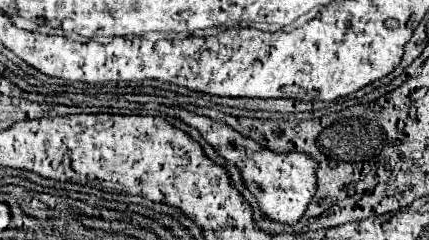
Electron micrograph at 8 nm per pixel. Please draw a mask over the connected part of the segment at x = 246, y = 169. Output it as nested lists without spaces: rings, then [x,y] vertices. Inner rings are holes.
[[[167,107],[167,115],[179,117],[187,125],[193,125],[195,129],[199,129],[207,143],[211,143],[227,161],[235,163],[241,169],[247,189],[259,199],[261,211],[267,217],[271,217],[275,221],[283,221],[283,223],[295,223],[305,213],[307,205],[311,203],[311,199],[315,195],[317,169],[319,169],[319,163],[315,163],[315,159],[311,159],[307,153],[301,153],[301,151],[275,153],[275,151],[239,135],[233,127],[227,127],[227,123],[215,121],[205,115],[191,113],[183,107]]]

